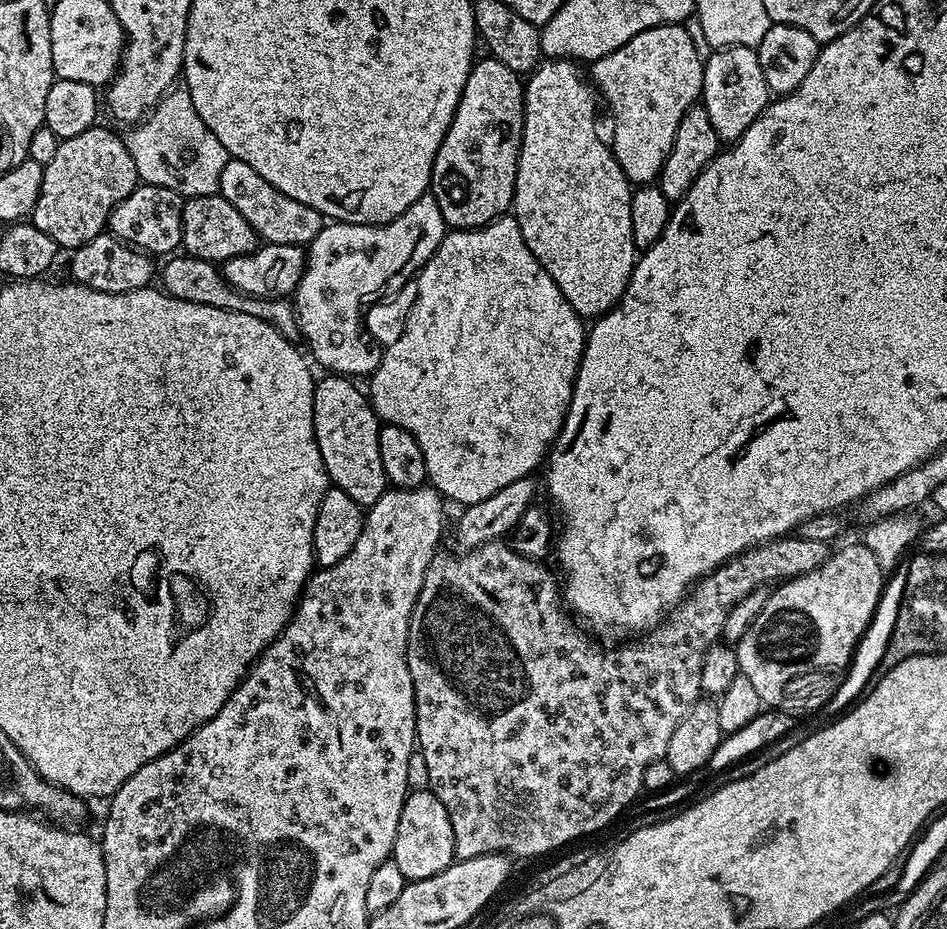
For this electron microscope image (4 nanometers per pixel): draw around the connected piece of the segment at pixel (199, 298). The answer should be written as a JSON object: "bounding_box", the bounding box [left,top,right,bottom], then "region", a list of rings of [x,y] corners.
{"bounding_box":[158,254,300,337],"region":[[[176,254],[165,259],[163,264],[158,272],[158,280],[161,280],[159,283],[163,291],[169,296],[186,302],[198,302],[198,306],[214,306],[227,308],[230,312],[254,314],[254,318],[262,318],[262,322],[270,322],[270,326],[274,326],[286,337],[300,336],[300,328],[296,324],[296,310],[291,299],[260,300],[256,296],[248,296],[238,291],[237,288],[231,288],[226,282],[223,271],[209,260],[199,260],[187,254]]]}

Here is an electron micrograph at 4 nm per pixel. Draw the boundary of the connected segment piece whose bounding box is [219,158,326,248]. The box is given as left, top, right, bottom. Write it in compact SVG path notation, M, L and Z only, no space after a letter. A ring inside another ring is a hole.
M229 158L226 166L222 166L219 195L224 196L226 202L230 202L242 218L246 218L246 222L250 222L257 237L265 244L304 248L311 240L318 238L326 223L326 217L314 210L314 206L306 206L306 202L298 202L282 194L282 190L270 186L262 174L250 170L250 166L241 160Z

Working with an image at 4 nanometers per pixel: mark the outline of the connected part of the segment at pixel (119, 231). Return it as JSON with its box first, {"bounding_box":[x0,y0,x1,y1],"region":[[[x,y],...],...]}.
{"bounding_box":[107,183,185,257],"region":[[[141,183],[126,198],[122,198],[118,206],[114,206],[108,219],[107,231],[153,257],[167,257],[181,247],[184,202],[185,197],[166,186]]]}

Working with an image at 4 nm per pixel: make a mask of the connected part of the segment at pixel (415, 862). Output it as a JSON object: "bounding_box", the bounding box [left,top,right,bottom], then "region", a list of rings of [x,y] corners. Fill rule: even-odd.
{"bounding_box":[390,791,456,881],"region":[[[409,791],[398,818],[398,834],[394,834],[390,860],[402,870],[407,881],[434,878],[434,874],[446,870],[456,860],[450,814],[446,814],[446,806],[442,806],[435,791]]]}

